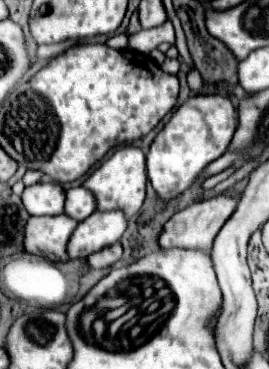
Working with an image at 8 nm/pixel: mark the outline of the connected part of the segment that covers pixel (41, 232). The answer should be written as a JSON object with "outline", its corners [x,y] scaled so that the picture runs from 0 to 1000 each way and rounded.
{"outline":[[[245,580],[223,585],[164,585],[164,591],[112,591],[89,645],[89,672],[112,688],[171,694],[201,710],[230,705],[253,710],[253,650],[283,623],[290,602]]]}

